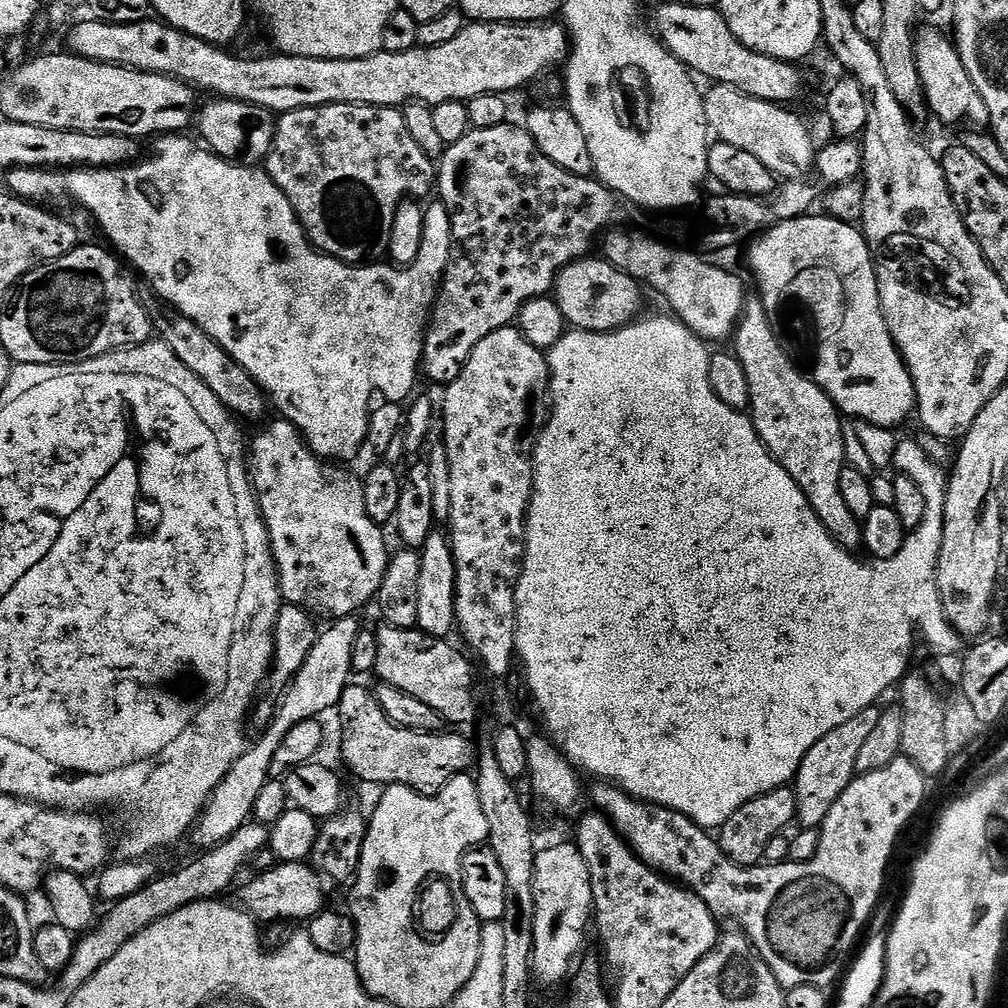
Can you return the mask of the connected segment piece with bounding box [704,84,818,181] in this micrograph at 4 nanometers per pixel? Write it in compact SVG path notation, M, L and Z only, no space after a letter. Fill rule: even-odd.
M725 84L709 87L704 96L704 109L709 129L717 141L746 150L766 166L781 181L803 180L813 171L817 145L812 145L808 128L787 107L771 104L758 98L743 96Z

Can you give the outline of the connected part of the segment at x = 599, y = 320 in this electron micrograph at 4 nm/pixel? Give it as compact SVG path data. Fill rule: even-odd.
M585 258L575 260L573 264L562 269L556 279L554 299L558 310L562 310L565 321L573 329L582 332L616 332L641 315L640 307L644 304L644 296L640 292L643 292L642 285L630 278L630 274L615 268L610 261L603 258Z

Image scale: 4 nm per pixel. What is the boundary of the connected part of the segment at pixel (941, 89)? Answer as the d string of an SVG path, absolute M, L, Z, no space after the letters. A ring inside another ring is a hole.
M921 27L916 33L916 61L924 87L924 103L928 105L928 111L933 117L936 115L944 124L968 124L964 126L988 124L986 102L982 102L982 94L978 94L974 82L970 82L970 74L966 74L966 66L962 66L962 58L958 54L955 43L949 37L947 40L936 28Z

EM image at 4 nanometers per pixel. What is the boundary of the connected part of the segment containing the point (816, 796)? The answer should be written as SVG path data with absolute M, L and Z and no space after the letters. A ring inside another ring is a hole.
M876 706L862 710L862 714L854 714L850 722L842 722L842 726L830 730L826 738L818 738L818 742L810 746L810 754L802 758L802 766L798 766L794 781L796 820L800 828L819 829L826 814L830 814L830 806L834 806L842 790L850 786L850 782L857 775L858 753L876 728L880 714L881 709Z

